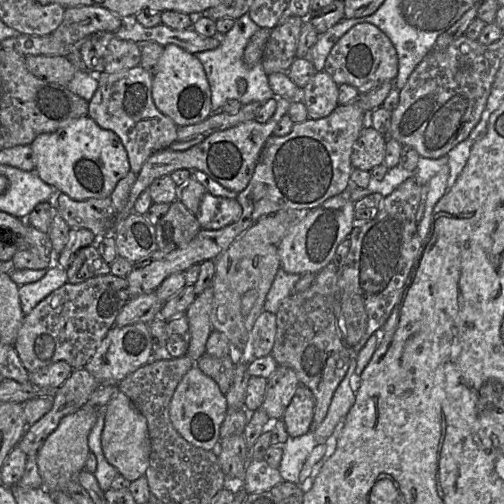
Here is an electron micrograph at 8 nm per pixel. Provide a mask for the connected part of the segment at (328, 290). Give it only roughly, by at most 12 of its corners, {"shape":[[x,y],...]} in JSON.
{"shape":[[332,261],[276,313],[271,356],[325,418],[350,364]]}

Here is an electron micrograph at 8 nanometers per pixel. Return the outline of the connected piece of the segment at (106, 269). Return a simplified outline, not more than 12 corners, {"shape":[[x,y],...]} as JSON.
{"shape":[[96,245],[81,248],[66,270],[69,283],[110,274]]}

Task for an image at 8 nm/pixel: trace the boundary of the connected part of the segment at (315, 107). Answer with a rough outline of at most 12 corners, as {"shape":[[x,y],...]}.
{"shape":[[323,71],[301,90],[310,119],[339,105],[339,85]]}

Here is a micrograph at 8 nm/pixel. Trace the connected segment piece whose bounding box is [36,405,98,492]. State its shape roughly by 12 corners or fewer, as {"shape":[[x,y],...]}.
{"shape":[[98,410],[65,416],[37,452],[42,488],[67,491],[90,453]]}

